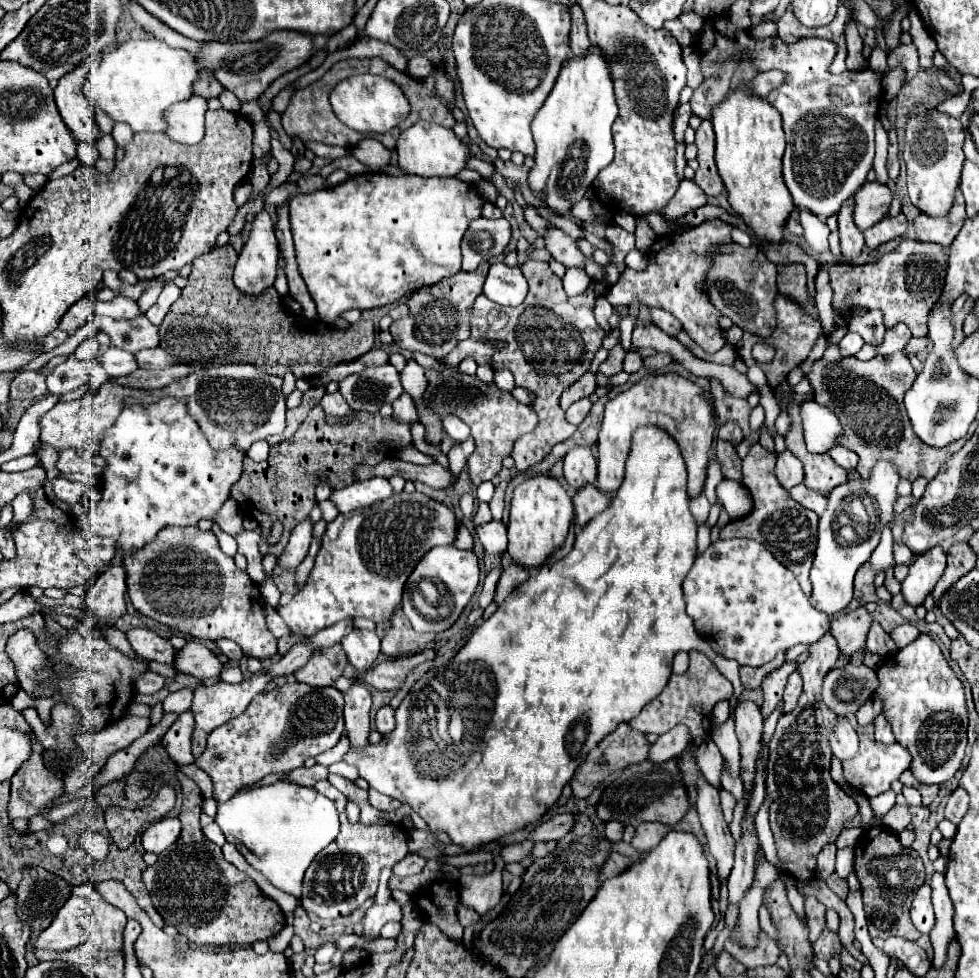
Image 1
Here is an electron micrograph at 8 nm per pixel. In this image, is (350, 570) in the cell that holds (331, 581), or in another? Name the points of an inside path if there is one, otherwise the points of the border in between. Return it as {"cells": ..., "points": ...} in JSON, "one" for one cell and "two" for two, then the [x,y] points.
{"cells":"one","points":[[336,568]]}

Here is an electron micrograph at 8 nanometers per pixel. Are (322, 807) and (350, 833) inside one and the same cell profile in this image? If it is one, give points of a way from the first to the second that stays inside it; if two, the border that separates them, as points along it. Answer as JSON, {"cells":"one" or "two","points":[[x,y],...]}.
{"cells":"two","points":[[325,848],[328,848],[329,844],[332,844],[333,840],[337,839],[340,832],[340,818],[335,803],[330,798],[317,792],[315,787]]}

